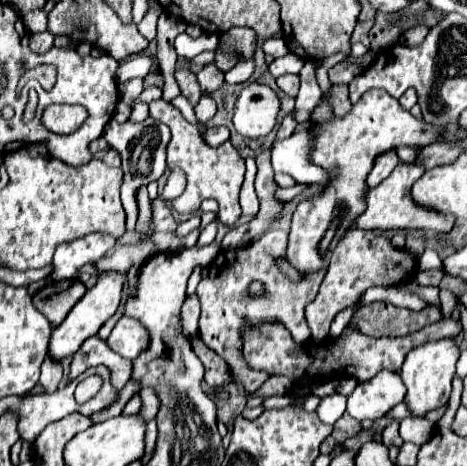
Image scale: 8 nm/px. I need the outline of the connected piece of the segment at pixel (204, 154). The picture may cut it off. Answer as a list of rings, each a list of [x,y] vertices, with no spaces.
[[[159,98],[149,104],[151,116],[159,118],[171,128],[171,142],[167,146],[167,164],[169,168],[181,168],[187,174],[187,188],[185,192],[175,198],[171,204],[179,214],[189,214],[189,210],[199,210],[201,202],[205,198],[215,198],[219,202],[219,222],[225,226],[233,226],[235,220],[241,216],[241,206],[239,206],[239,190],[243,184],[243,174],[245,174],[245,160],[239,156],[239,152],[233,148],[233,144],[227,140],[219,148],[211,148],[205,144],[201,138],[197,126],[189,124],[183,114],[167,100]]]

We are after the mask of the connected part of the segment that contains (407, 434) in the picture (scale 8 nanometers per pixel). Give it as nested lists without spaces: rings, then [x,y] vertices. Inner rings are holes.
[[[403,418],[401,422],[401,438],[405,442],[413,442],[413,444],[425,444],[431,434],[433,434],[433,422],[425,420],[425,418]]]

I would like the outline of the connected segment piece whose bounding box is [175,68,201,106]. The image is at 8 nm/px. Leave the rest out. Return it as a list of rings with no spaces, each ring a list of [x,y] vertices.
[[[175,70],[175,78],[179,82],[179,88],[181,88],[181,94],[195,106],[201,98],[201,90],[199,90],[199,84],[197,84],[197,78],[193,72],[189,70]]]

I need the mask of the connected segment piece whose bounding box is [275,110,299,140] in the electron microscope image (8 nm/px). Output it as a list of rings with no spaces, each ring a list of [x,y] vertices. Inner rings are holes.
[[[295,110],[293,112],[289,112],[285,118],[283,118],[283,124],[281,124],[281,128],[279,128],[279,132],[277,132],[277,138],[275,140],[283,140],[283,138],[289,138],[293,132],[295,132],[295,128],[299,126],[299,122],[295,120]]]

